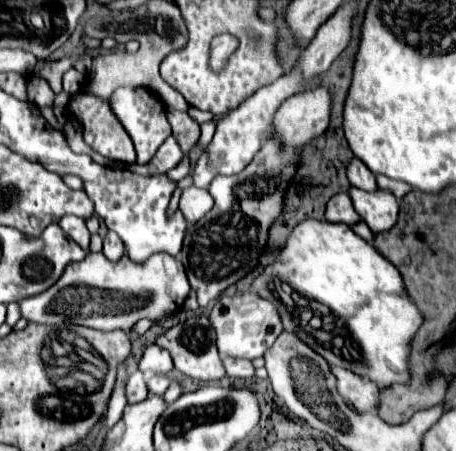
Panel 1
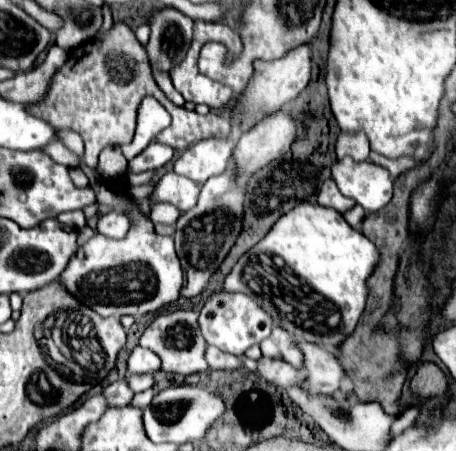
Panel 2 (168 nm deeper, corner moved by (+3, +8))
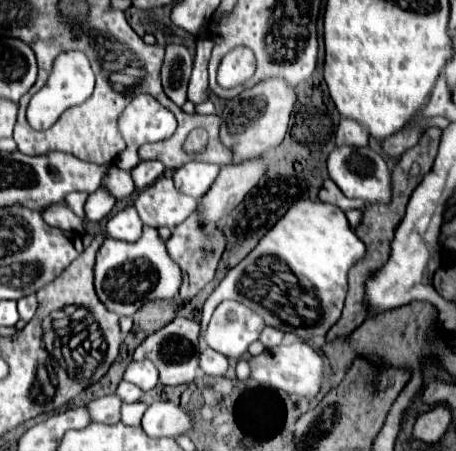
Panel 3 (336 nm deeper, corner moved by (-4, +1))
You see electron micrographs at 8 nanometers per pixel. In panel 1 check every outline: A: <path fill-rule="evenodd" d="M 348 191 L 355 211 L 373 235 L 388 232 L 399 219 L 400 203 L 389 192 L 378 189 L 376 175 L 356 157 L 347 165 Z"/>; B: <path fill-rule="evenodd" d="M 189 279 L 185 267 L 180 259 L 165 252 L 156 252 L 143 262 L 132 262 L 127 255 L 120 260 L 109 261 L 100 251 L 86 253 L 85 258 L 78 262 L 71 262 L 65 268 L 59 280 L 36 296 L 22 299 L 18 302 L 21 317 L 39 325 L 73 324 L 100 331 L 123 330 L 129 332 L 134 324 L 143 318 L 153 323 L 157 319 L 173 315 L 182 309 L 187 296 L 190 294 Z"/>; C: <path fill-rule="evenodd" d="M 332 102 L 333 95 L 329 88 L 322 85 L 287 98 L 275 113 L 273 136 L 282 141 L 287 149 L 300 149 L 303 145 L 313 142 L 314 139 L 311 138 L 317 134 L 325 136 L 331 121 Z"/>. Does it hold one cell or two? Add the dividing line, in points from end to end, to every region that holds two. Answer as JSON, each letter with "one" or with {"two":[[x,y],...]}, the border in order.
{"A":{"two":[[350,187],[358,187],[365,191],[377,189]]},"B":"one","C":"one"}

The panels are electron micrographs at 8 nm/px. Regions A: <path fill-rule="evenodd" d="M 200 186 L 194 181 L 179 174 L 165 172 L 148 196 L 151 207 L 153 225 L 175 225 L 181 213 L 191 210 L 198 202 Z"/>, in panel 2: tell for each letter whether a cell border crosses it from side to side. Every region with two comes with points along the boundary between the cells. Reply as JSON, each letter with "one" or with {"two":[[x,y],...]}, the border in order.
{"A":{"two":[[152,206],[157,202],[172,203],[181,212]]}}

